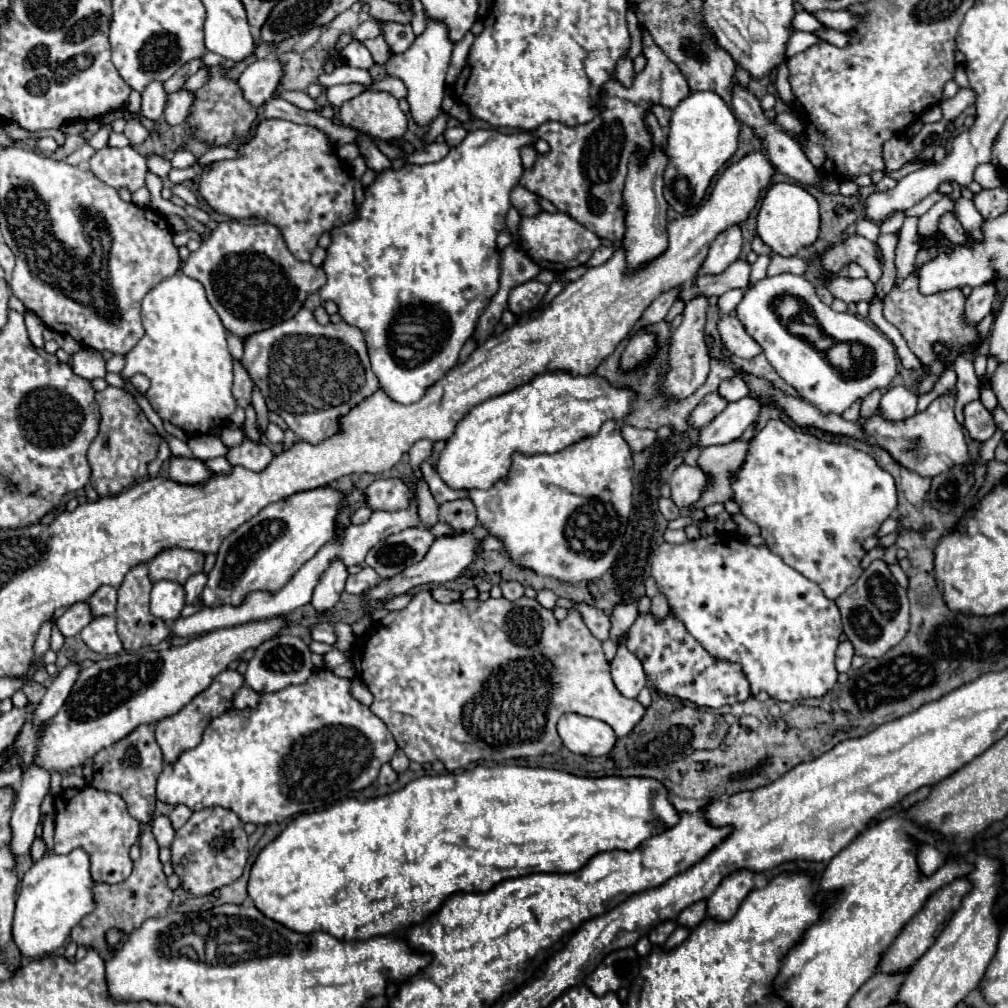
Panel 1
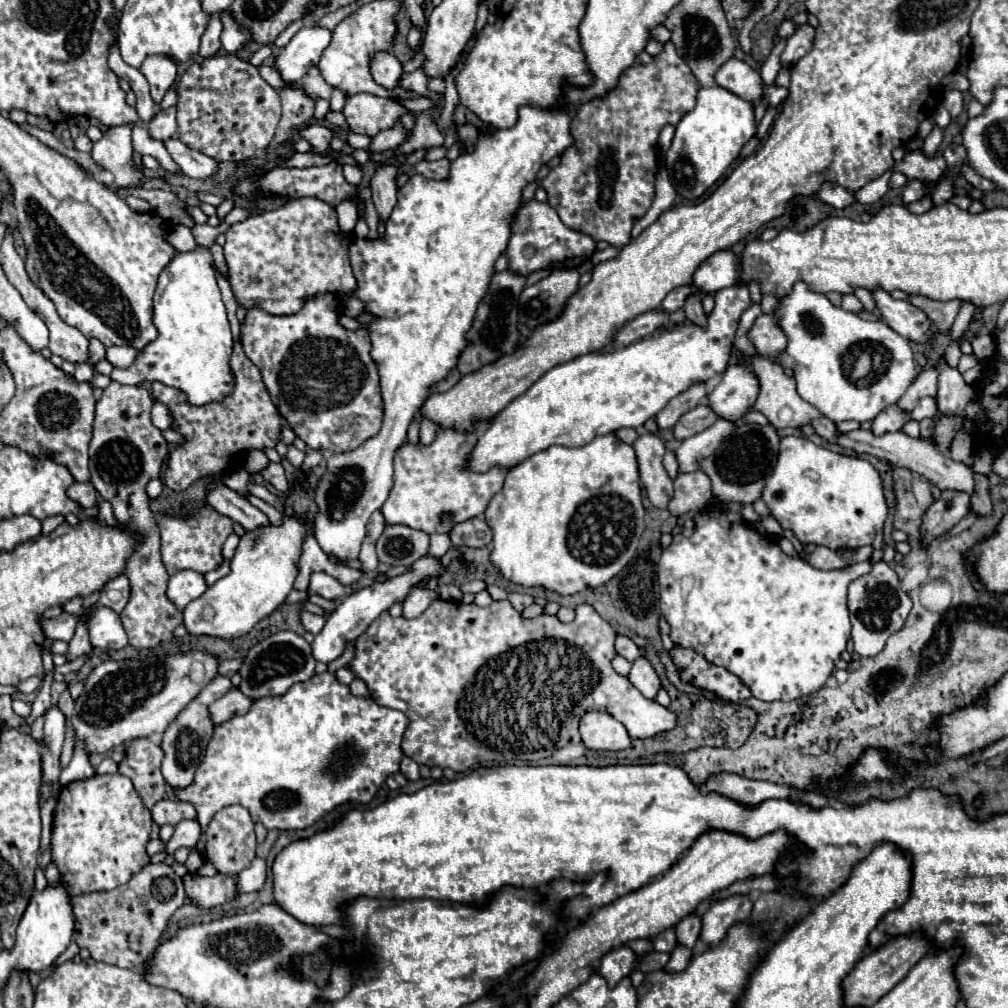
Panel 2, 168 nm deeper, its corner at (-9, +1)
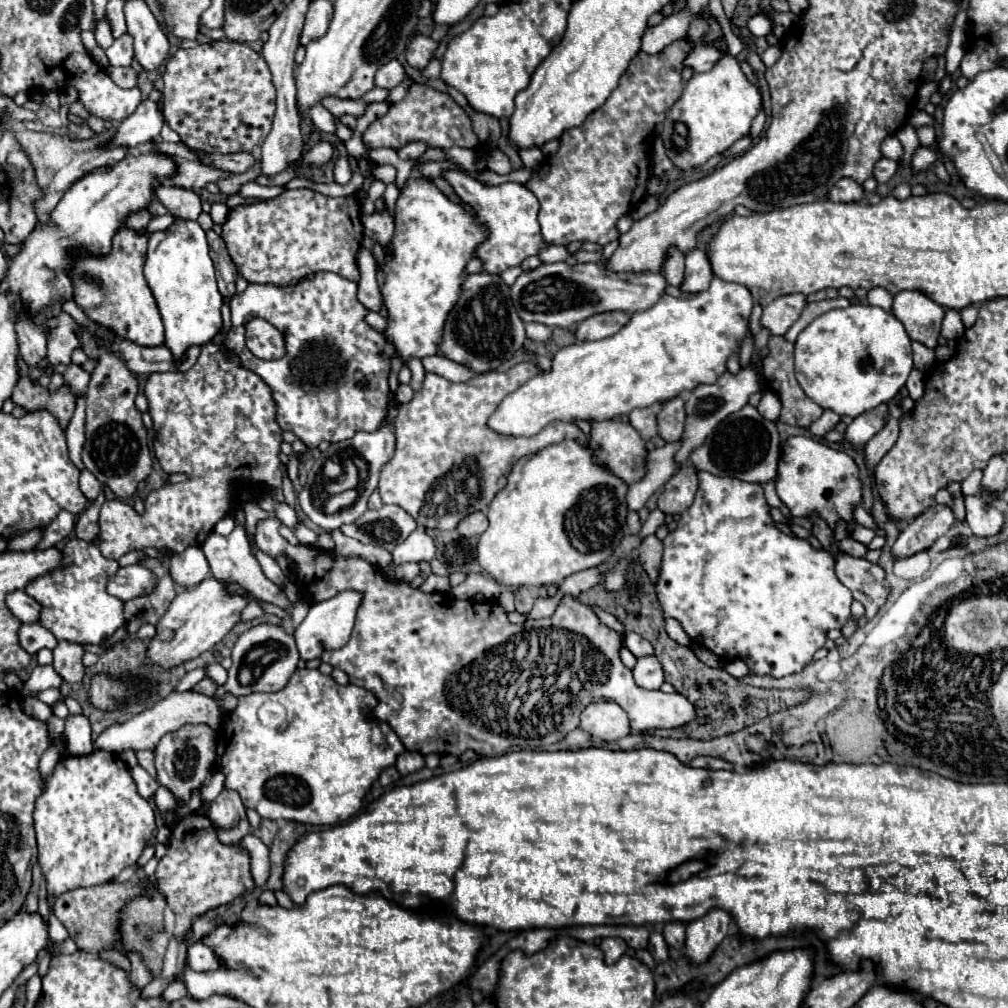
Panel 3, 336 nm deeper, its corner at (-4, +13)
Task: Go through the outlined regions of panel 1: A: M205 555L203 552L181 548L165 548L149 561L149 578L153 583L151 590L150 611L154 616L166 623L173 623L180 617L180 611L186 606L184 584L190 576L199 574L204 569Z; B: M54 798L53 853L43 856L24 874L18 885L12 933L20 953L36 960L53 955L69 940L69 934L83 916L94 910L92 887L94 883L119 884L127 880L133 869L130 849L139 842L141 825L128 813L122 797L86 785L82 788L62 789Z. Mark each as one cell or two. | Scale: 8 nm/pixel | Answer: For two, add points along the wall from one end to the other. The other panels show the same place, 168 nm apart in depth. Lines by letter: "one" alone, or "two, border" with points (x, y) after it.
A: two, border (153, 583), (160, 579), (172, 579), (183, 585)
B: two, border (53, 853), (64, 854), (75, 848), (80, 848), (88, 856), (89, 873), (94, 882)

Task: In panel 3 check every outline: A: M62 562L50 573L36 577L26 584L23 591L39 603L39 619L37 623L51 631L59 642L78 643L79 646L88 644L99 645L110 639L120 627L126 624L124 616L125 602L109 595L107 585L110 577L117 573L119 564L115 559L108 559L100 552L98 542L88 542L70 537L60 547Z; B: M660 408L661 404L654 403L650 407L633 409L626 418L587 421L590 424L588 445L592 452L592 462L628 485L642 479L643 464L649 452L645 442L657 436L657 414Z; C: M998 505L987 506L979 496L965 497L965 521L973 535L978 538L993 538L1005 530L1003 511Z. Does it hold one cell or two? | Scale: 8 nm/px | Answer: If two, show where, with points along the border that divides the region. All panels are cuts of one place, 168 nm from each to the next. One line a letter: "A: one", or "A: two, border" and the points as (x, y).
A: one
B: two, border (626, 418), (635, 430), (644, 442)
C: one

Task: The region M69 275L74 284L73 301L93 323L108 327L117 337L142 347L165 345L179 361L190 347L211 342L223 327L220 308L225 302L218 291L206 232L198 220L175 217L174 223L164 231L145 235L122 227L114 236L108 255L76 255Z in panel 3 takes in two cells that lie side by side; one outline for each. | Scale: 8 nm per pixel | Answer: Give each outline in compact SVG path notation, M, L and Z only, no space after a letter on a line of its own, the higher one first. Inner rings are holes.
M175 217L174 223L164 231L147 234L147 253L143 273L154 294L154 300L165 327L163 345L170 349L174 357L180 361L190 347L203 346L211 342L211 339L223 327L220 308L225 302L218 291L215 267L210 256L206 232L200 227L198 220L191 221Z
M127 226L118 230L112 241L112 249L108 255L90 257L76 255L69 275L74 284L73 301L93 322L112 329L116 336L126 339L142 347L158 347L165 341L165 327L154 294L144 278L144 265L147 253L147 234L140 235Z

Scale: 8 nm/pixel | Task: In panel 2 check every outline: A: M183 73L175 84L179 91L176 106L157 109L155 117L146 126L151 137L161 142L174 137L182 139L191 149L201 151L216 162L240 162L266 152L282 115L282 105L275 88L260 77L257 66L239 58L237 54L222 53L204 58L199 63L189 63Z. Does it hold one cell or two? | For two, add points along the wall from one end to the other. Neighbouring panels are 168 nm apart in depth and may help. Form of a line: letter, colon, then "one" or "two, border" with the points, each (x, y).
A: two, border (176, 106), (175, 117), (177, 127), (175, 136)

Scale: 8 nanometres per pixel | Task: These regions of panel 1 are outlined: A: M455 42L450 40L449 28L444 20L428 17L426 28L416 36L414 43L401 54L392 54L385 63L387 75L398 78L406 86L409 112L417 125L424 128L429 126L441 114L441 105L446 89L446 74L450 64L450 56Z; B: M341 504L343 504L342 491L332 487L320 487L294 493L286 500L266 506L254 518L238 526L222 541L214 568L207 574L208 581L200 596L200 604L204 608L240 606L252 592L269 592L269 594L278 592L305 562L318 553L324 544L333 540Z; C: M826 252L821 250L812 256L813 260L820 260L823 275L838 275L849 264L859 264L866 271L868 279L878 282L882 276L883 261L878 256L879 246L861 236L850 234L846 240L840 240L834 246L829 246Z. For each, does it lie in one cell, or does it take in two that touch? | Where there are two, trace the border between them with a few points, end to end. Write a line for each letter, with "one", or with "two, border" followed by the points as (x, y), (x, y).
A: one
B: one
C: one

